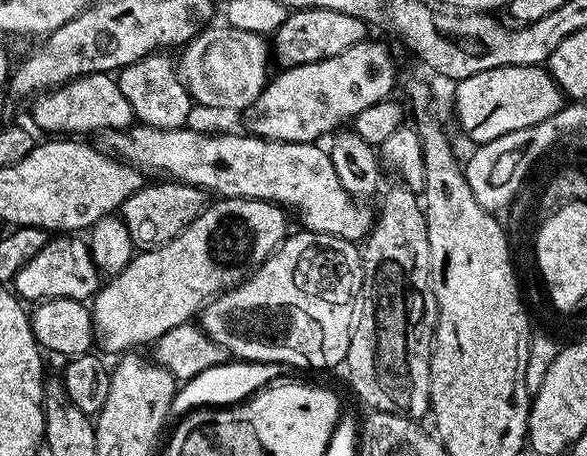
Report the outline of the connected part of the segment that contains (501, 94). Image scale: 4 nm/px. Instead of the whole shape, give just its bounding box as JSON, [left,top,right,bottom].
[455,64,563,146]

